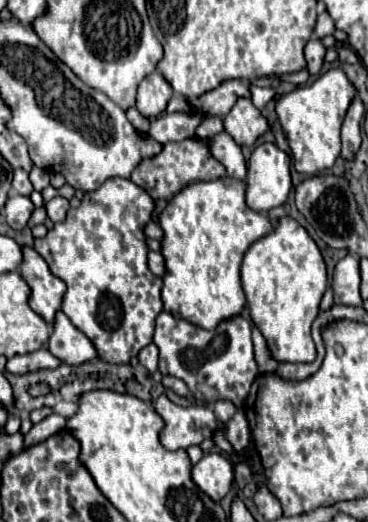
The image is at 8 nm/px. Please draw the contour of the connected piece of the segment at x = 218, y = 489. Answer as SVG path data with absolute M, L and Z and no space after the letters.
M209 452L193 466L193 480L207 496L219 502L231 490L233 466L221 452Z

